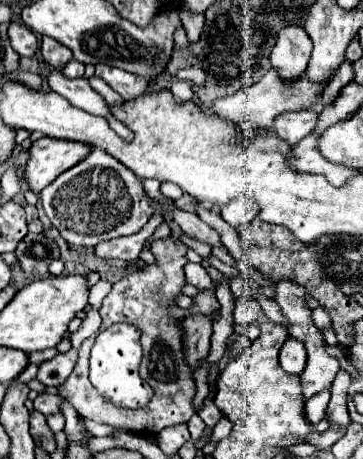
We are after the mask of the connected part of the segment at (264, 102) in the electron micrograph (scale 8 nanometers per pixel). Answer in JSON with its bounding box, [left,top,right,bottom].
[210,69,320,141]

